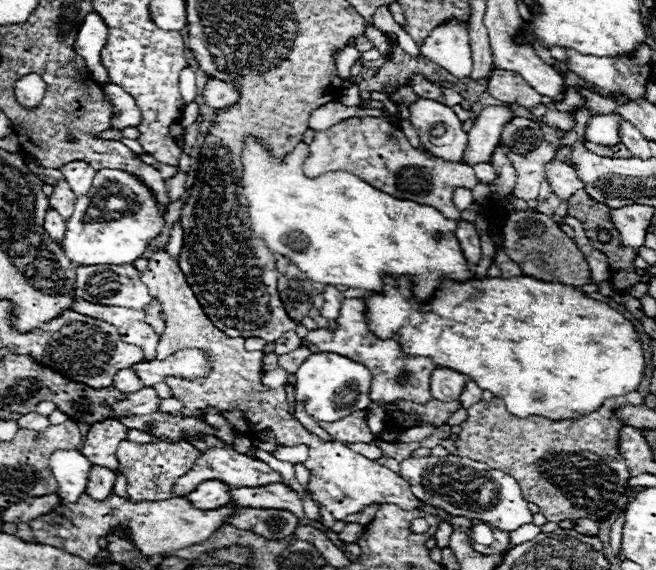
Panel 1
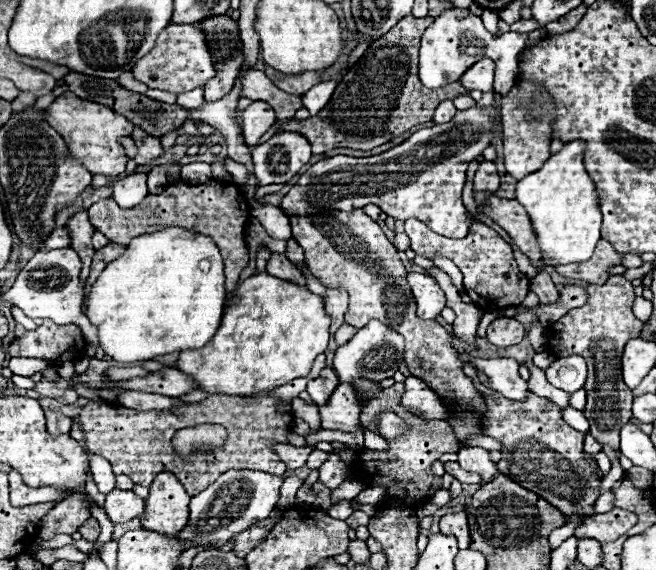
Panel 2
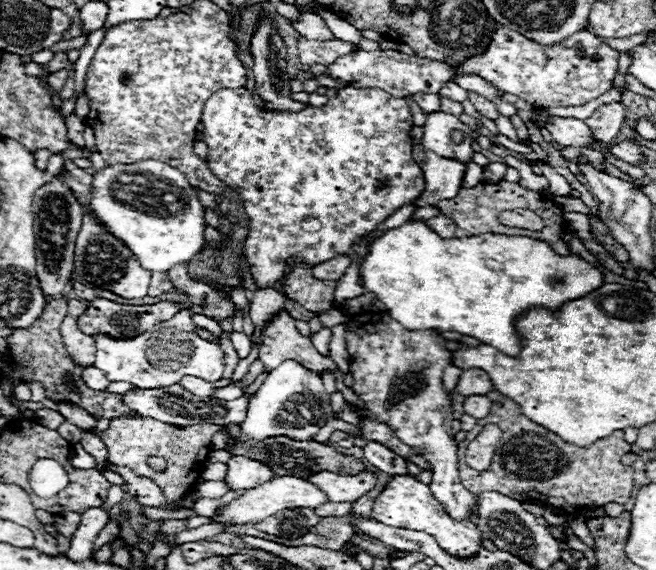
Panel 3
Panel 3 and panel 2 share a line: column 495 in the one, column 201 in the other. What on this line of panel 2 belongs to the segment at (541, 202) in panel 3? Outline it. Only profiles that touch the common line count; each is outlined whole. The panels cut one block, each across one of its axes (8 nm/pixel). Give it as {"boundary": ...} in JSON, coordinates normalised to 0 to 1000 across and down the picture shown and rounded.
{"boundary":[[[326,316],[314,323],[287,323],[287,319],[268,319],[256,326],[247,340],[226,340],[210,361],[204,365],[183,365],[174,347],[159,347],[134,365],[140,396],[155,407],[168,425],[195,432],[201,418],[213,411],[229,411],[244,400],[256,396],[274,396],[284,404],[305,407],[311,414],[320,414],[341,453],[341,474],[345,474],[345,509],[354,512],[363,498],[366,477],[378,467],[378,439],[372,425],[372,393],[381,382],[381,361],[378,351],[369,344],[363,326],[357,323],[329,323]]]}

